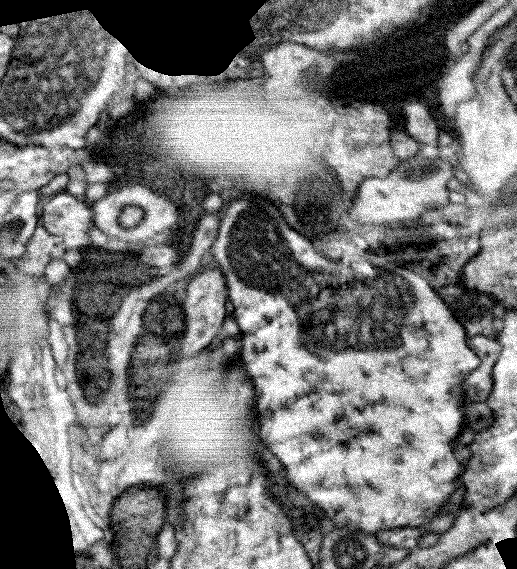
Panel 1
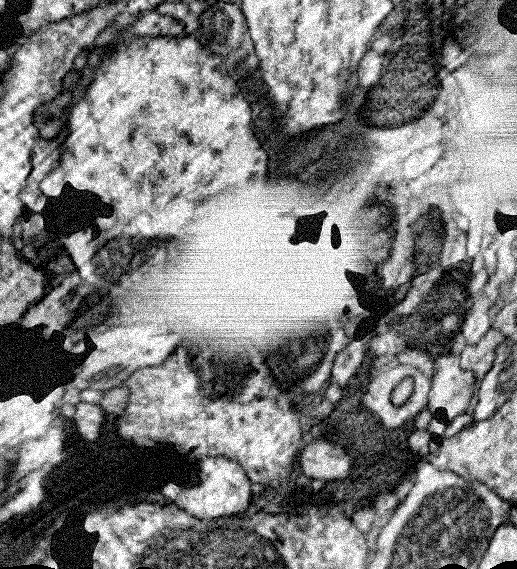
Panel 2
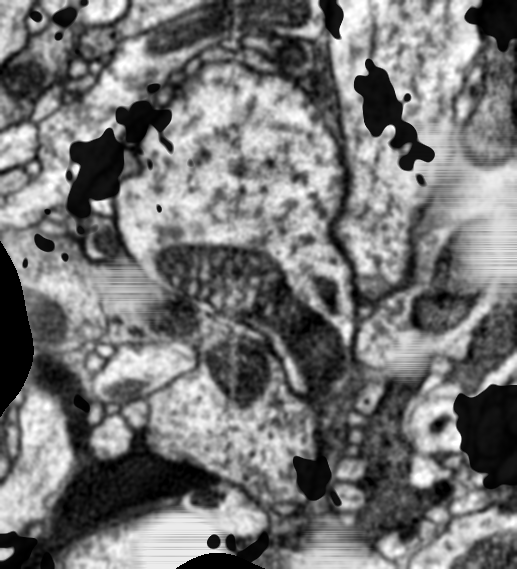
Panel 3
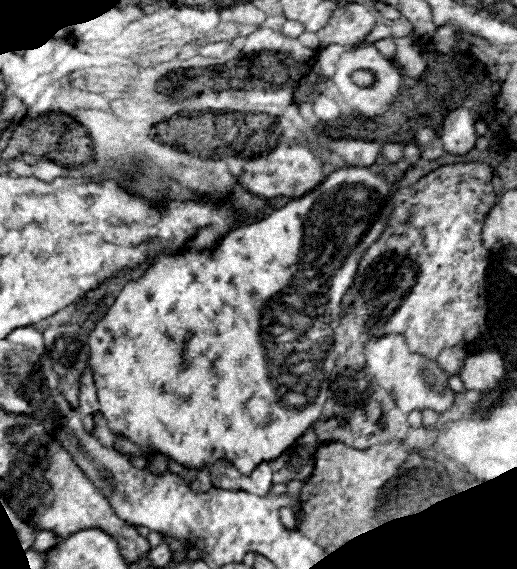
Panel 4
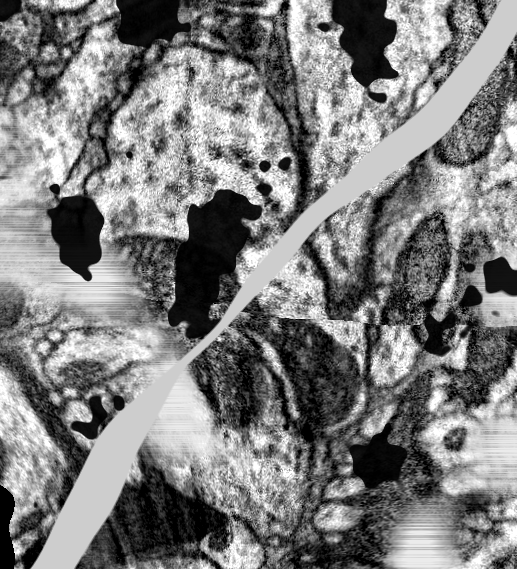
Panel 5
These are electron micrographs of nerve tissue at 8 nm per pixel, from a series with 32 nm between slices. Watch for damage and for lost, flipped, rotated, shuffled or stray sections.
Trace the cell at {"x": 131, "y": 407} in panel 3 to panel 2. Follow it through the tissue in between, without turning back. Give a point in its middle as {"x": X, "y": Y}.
{"x": 115, "y": 401}

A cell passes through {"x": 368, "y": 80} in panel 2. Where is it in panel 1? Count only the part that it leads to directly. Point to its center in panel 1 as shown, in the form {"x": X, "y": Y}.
{"x": 167, "y": 546}

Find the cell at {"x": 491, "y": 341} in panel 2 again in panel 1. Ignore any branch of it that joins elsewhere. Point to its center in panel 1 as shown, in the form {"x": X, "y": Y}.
{"x": 43, "y": 246}

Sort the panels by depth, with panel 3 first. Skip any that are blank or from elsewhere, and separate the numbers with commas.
3, 5, 4, 1, 2

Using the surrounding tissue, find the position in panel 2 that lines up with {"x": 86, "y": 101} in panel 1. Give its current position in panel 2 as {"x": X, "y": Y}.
{"x": 413, "y": 514}

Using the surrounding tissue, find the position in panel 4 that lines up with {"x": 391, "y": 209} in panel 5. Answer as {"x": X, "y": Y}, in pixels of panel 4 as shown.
{"x": 157, "y": 182}

